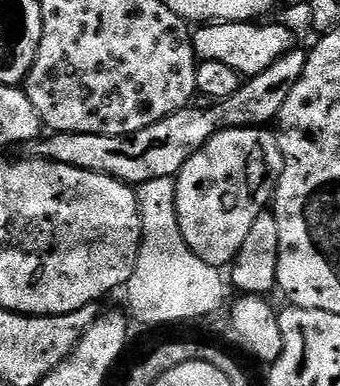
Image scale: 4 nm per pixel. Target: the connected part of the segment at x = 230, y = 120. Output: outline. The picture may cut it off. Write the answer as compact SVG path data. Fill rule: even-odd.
M294 47L287 55L283 55L283 59L271 63L267 71L259 71L259 75L248 78L239 87L239 91L235 91L235 95L215 101L213 107L202 110L192 107L180 109L159 119L159 123L151 123L151 127L143 127L143 131L135 131L135 135L112 137L50 132L36 141L28 142L28 156L102 173L134 187L151 179L176 178L187 159L191 159L195 151L211 143L215 135L228 129L272 126L279 111L283 111L283 103L287 103L287 95L291 95L295 83L299 83L299 75L303 75L303 67L307 67L308 58L309 54L304 48L301 50L301 47Z

